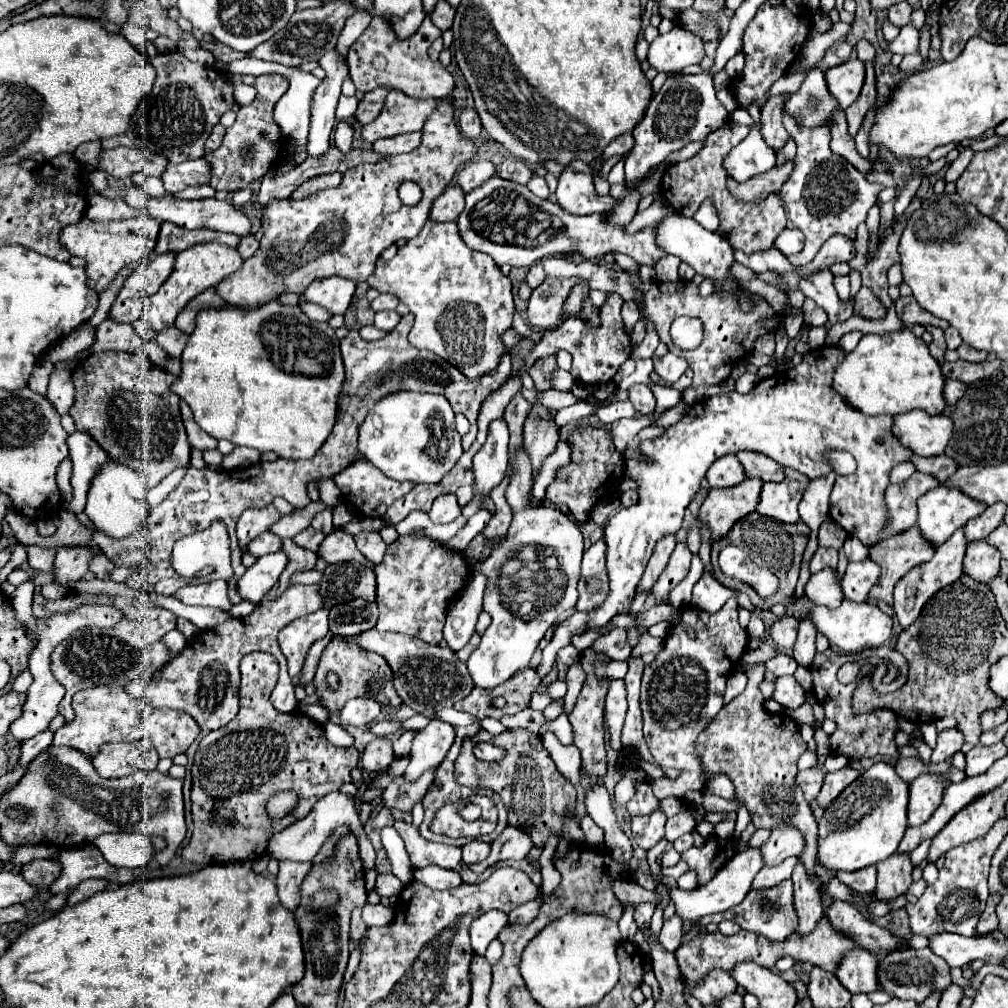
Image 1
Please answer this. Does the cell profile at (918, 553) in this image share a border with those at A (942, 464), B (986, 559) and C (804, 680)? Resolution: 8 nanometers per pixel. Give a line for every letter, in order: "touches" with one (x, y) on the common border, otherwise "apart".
A: apart
B: apart
C: apart

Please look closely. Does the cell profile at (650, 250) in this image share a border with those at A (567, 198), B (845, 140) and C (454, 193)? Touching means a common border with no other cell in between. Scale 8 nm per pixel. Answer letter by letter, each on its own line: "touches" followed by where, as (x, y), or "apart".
A: touches (576, 214)
B: apart
C: touches (463, 207)

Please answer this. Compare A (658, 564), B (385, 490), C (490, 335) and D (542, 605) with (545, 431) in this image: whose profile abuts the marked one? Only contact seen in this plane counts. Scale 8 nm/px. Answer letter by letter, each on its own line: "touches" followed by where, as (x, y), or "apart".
A: apart
B: apart
C: apart
D: touches (529, 462)

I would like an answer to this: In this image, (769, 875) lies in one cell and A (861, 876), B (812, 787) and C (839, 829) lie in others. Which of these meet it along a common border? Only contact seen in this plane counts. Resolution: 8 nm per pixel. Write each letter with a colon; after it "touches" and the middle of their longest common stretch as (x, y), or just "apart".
A: apart
B: apart
C: apart

